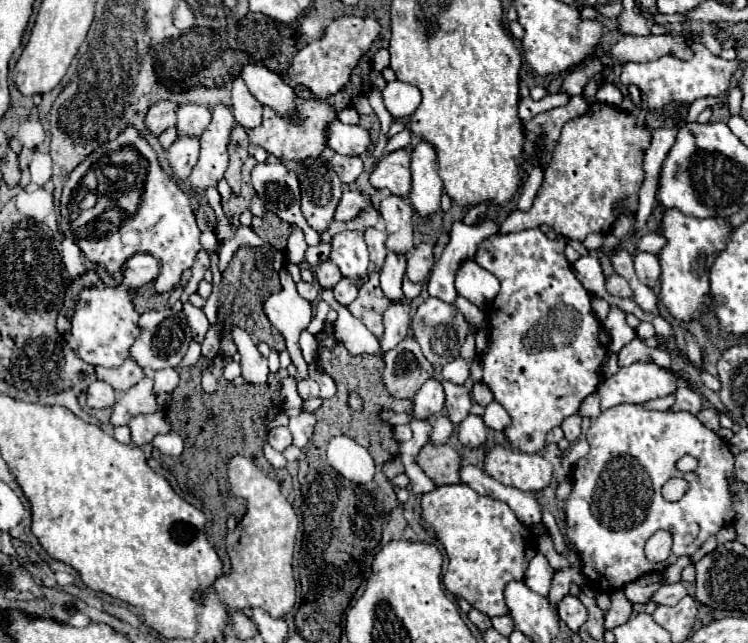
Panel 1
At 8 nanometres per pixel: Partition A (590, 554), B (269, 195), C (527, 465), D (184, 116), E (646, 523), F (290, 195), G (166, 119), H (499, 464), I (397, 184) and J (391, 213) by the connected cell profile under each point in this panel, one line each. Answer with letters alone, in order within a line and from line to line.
A E
B F
C H
D
G
I
J

